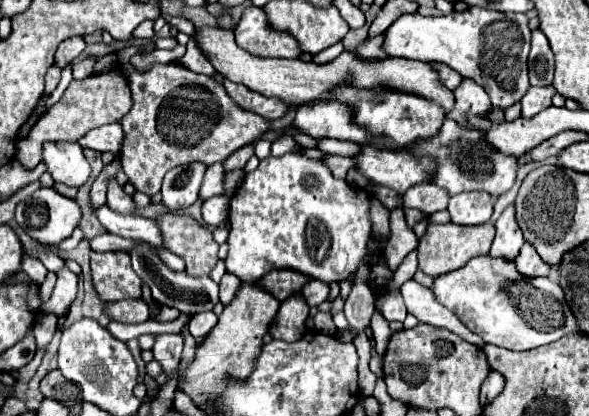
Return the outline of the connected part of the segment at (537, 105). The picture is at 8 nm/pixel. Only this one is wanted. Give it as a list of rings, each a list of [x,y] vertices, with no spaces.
[[[530,86],[526,96],[520,100],[522,102],[522,116],[532,118],[540,110],[552,106],[552,96],[556,94],[554,86]]]

